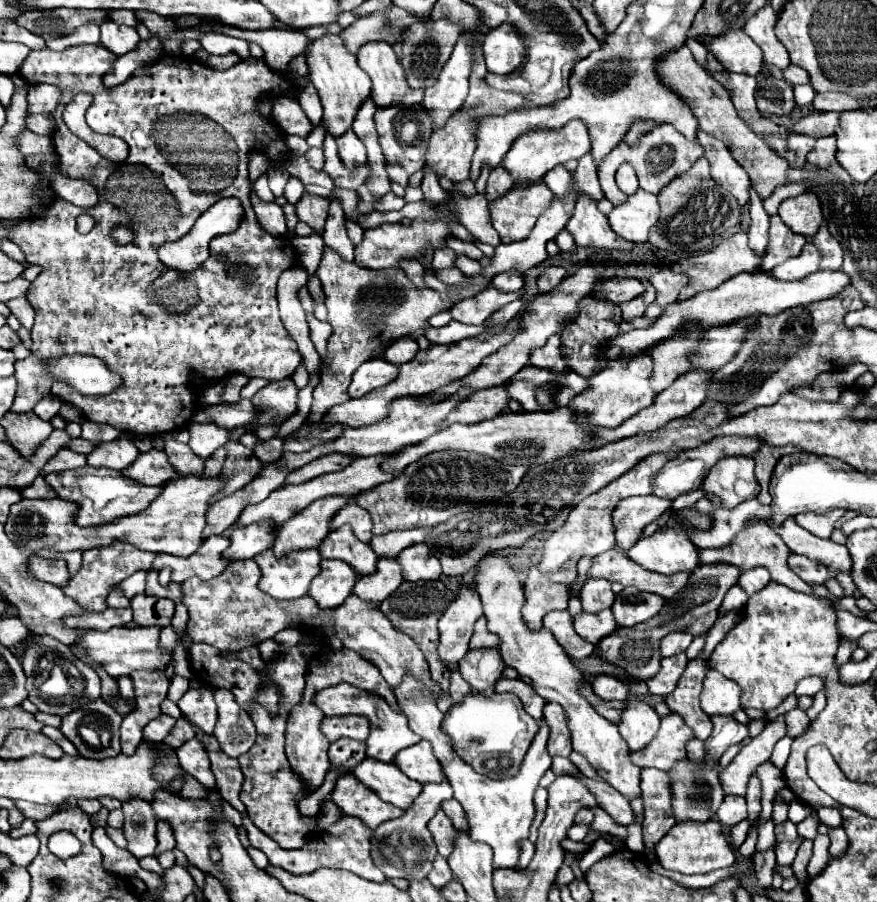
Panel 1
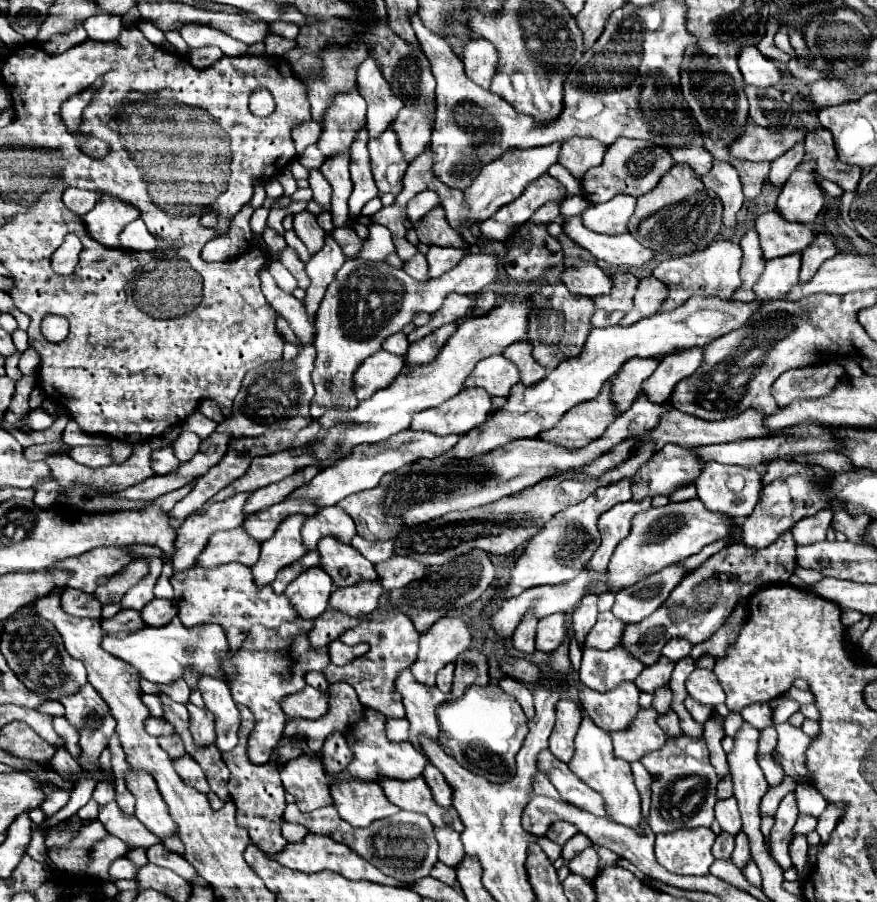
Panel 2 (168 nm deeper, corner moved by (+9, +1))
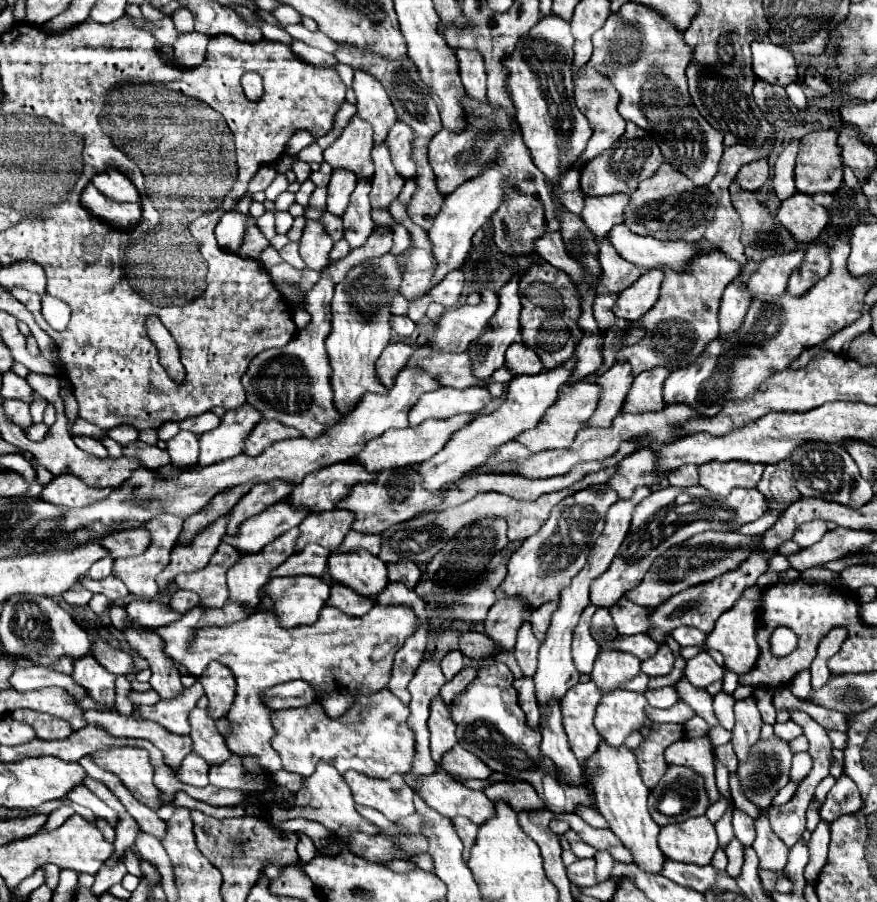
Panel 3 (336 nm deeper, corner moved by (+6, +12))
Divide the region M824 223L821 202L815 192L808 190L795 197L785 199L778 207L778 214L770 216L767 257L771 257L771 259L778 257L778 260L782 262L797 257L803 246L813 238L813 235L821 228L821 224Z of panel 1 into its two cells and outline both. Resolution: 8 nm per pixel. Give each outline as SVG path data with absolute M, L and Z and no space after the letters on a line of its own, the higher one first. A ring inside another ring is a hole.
M809 190L781 202L778 215L791 231L808 240L825 223L819 196Z
M778 214L770 216L767 257L771 257L771 259L778 257L778 260L782 262L795 258L801 253L807 242L808 238L791 231Z

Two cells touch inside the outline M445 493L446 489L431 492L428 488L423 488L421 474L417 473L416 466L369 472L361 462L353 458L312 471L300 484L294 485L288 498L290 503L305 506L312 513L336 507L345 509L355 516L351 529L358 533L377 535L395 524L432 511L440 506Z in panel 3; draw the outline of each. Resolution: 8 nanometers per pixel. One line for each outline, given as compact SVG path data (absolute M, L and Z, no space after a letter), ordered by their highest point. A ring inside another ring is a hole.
M354 459L334 464L333 466L322 467L321 470L312 471L306 475L302 482L294 485L292 493L288 496L289 502L298 506L309 508L312 513L323 512L335 509L341 500L350 495L354 484L368 484L378 480L378 472L369 472L361 462Z
M416 466L385 469L378 472L378 480L373 483L354 484L350 495L341 500L337 507L355 516L351 529L358 533L377 535L395 524L432 511L440 506L445 493L446 489L431 492L423 488L421 474L417 473Z

